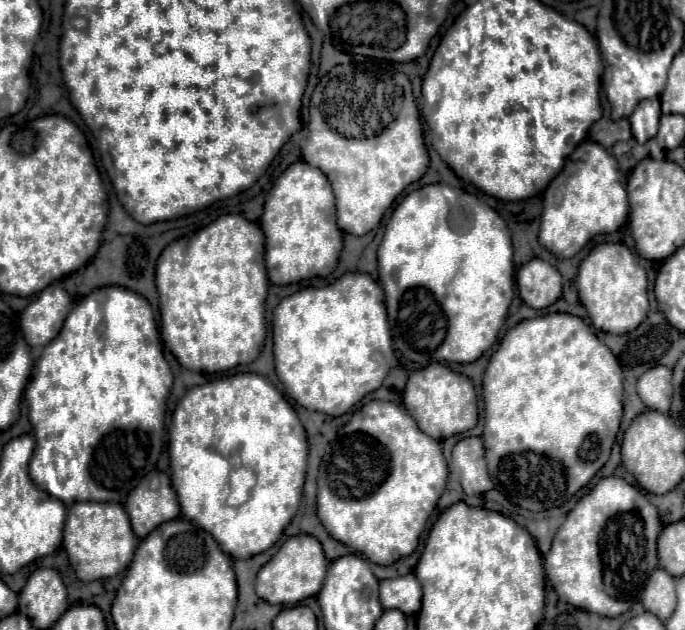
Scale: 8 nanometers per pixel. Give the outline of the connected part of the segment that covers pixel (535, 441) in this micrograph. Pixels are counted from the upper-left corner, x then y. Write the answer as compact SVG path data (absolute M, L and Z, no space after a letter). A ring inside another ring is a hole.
M552 312L516 324L490 356L482 390L488 472L496 490L520 508L540 512L562 506L606 464L622 420L622 368L582 318Z

